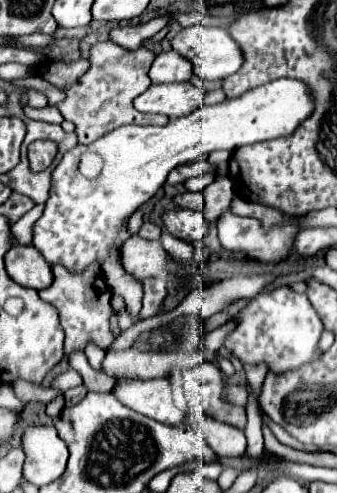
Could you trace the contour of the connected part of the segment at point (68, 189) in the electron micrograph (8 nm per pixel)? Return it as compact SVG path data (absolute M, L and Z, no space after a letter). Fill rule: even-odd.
M279 78L269 84L251 88L237 98L225 98L219 104L201 104L191 114L169 120L165 126L121 126L89 146L79 144L63 156L61 164L53 172L51 196L45 204L43 216L33 226L33 246L41 250L49 264L61 264L77 272L81 272L93 260L103 262L109 256L109 248L113 244L121 246L129 238L129 230L121 228L121 222L156 194L173 168L203 160L213 150L233 152L245 144L289 136L305 118L313 114L313 110L313 92L305 82L295 78Z

